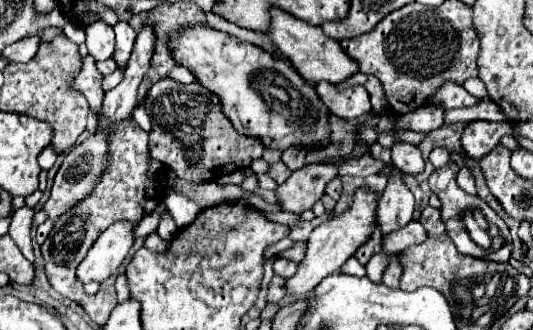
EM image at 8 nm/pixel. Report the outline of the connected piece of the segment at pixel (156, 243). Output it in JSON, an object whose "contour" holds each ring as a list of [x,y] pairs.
{"contour":[[[153,232],[153,234],[149,234],[149,236],[145,238],[145,248],[149,248],[151,252],[165,252],[167,246],[169,246],[169,242],[161,240],[157,232]]]}

